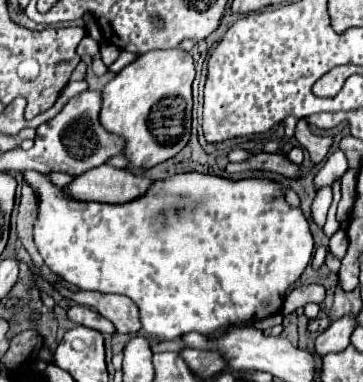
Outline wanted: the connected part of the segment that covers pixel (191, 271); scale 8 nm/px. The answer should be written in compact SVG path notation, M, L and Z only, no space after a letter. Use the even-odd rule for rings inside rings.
M22 171L22 173L24 173L24 179L38 191L38 197L40 197L40 213L34 223L34 241L36 241L36 247L38 247L44 263L54 273L58 273L62 279L76 285L78 289L100 291L100 293L120 293L120 295L130 297L136 303L136 307L140 309L142 331L148 335L154 335L158 339L172 341L176 337L182 337L188 331L214 333L218 329L224 329L224 327L230 327L236 323L254 323L254 321L262 321L270 315L280 313L284 297L288 293L288 287L300 279L300 275L304 273L306 265L310 263L310 257L314 251L310 223L306 221L302 211L298 211L286 203L284 195L286 195L288 187L278 181L272 181L272 179L262 179L262 177L226 179L226 177L204 175L204 173L180 173L180 175L172 175L168 179L154 181L154 185L150 185L150 189L134 201L128 201L122 205L106 205L106 203L86 203L86 201L70 199L70 197L66 197L64 189L56 189L48 181L48 177L40 175L38 171ZM172 199L180 199L178 209L174 207L174 203L170 203Z

